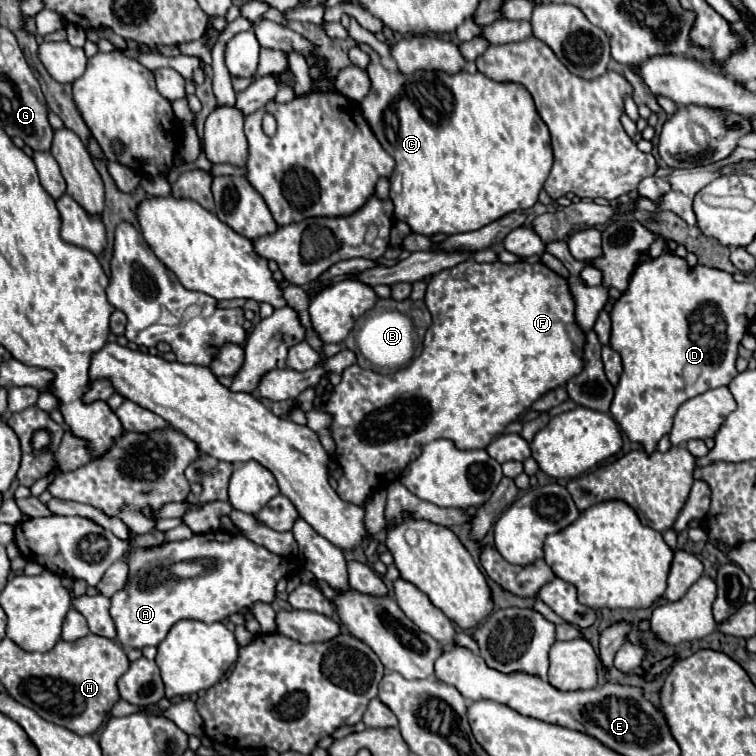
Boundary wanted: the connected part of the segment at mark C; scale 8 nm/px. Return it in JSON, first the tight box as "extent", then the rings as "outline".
{"extent":[361,62,553,236],"outline":[[[371,62],[367,68],[367,74],[371,78],[371,92],[361,100],[361,112],[365,116],[365,120],[369,122],[373,134],[377,136],[377,140],[381,142],[381,146],[385,148],[385,152],[395,158],[397,166],[389,178],[390,193],[389,198],[395,204],[395,218],[403,220],[411,226],[413,232],[423,234],[423,236],[431,236],[431,234],[457,234],[457,232],[473,232],[479,230],[495,220],[499,220],[501,216],[515,212],[515,210],[527,210],[537,202],[539,190],[543,188],[545,178],[549,176],[549,170],[553,166],[553,152],[551,152],[551,140],[549,140],[549,130],[547,124],[541,120],[541,116],[537,114],[535,102],[531,98],[531,94],[527,92],[527,88],[523,88],[523,84],[515,84],[515,82],[495,82],[487,76],[483,76],[481,72],[469,74],[467,70],[461,70],[457,74],[447,74],[447,72],[415,72],[415,74],[401,74],[401,72],[389,72],[385,70],[379,62]]]}

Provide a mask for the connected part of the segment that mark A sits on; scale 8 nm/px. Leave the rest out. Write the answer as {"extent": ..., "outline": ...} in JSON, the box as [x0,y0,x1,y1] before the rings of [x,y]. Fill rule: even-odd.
{"extent":[111,530,299,648],"outline":[[[225,530],[193,534],[189,540],[165,542],[151,548],[133,548],[129,552],[129,578],[125,588],[111,596],[111,618],[117,628],[117,642],[129,648],[157,646],[179,620],[219,622],[243,608],[251,608],[253,602],[273,602],[275,584],[279,578],[293,574],[299,562],[277,556],[267,548],[247,540],[245,536],[229,534]],[[143,556],[163,556],[161,560],[143,560]],[[201,560],[205,572],[195,578],[159,578],[159,570],[175,562]],[[153,574],[153,580],[151,580]]]}

